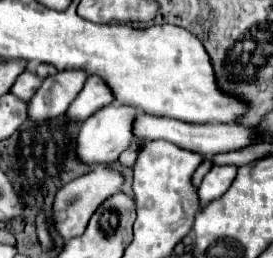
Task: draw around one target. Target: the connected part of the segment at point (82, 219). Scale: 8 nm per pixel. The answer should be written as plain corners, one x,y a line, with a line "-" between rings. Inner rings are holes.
99,164
95,166
97,170
91,170
79,178
75,178
73,182
65,184
57,196
55,196
55,204
53,204
53,224
55,224
55,230
63,236
63,238
75,238
75,236
81,236
87,228
87,222
91,218
91,214
97,210
97,206
101,202
105,202
111,194
117,194
121,192
121,186
123,186
123,176
119,170
113,170
111,166
105,166
105,164

